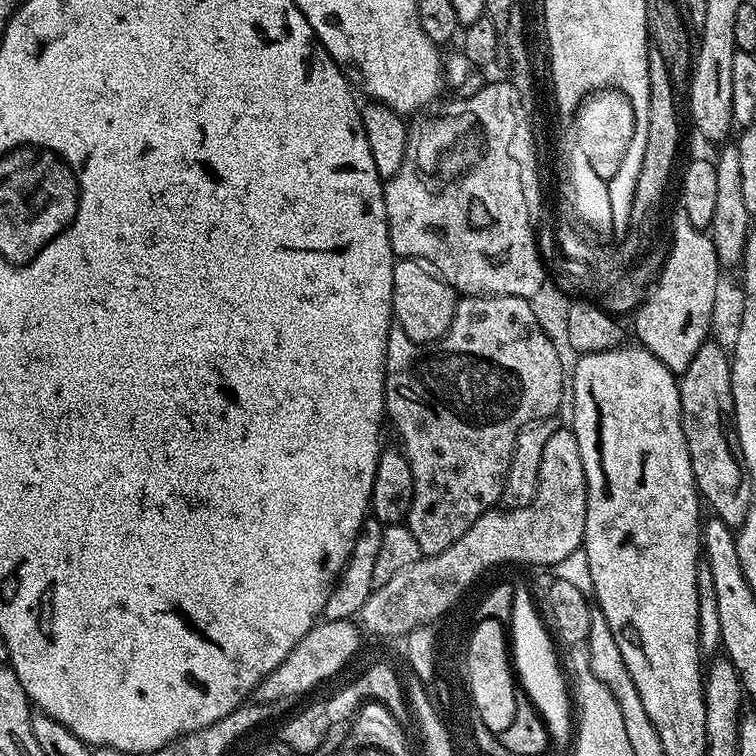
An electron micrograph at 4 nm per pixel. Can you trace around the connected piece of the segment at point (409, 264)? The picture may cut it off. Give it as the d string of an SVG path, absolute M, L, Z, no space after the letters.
M405 256L393 263L394 282L392 283L392 315L395 327L402 329L406 335L419 344L433 344L441 340L450 330L452 320L456 317L458 293L450 287L438 274L438 270L430 262L419 260L413 256Z

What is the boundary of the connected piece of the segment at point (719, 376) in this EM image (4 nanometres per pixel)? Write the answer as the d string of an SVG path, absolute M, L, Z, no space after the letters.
M706 342L694 354L690 366L679 373L680 421L690 454L690 466L694 470L696 491L701 501L713 508L715 519L726 522L733 530L746 522L746 510L754 503L754 482L742 454L742 442L738 442L736 411L732 393L732 361L720 344Z

